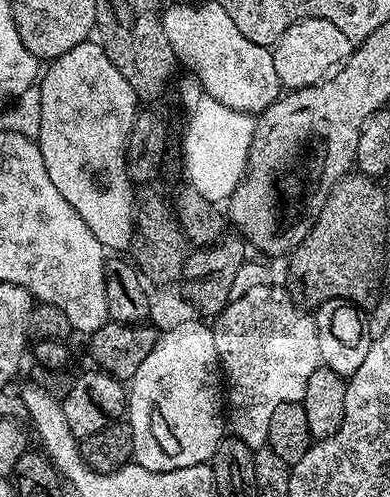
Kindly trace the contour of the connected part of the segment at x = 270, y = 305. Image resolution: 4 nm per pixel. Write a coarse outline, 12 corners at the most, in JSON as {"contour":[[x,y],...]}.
{"contour":[[286,286],[214,320],[230,434],[266,447],[277,405],[321,366],[315,316]]}

